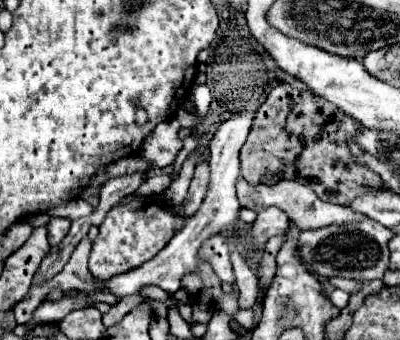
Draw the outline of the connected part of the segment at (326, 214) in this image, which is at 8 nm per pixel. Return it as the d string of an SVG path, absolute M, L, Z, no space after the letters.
M238 178L238 200L240 200L240 206L250 208L254 212L260 212L268 206L278 206L280 210L284 210L288 214L288 218L300 230L324 228L324 226L330 226L330 224L352 224L352 222L360 222L360 220L366 218L362 212L352 212L352 208L348 208L348 206L336 206L336 204L320 200L312 192L312 188L298 184L298 182L292 182L292 180L280 180L278 184L272 184L272 186L266 186L266 184L252 186L244 178Z

